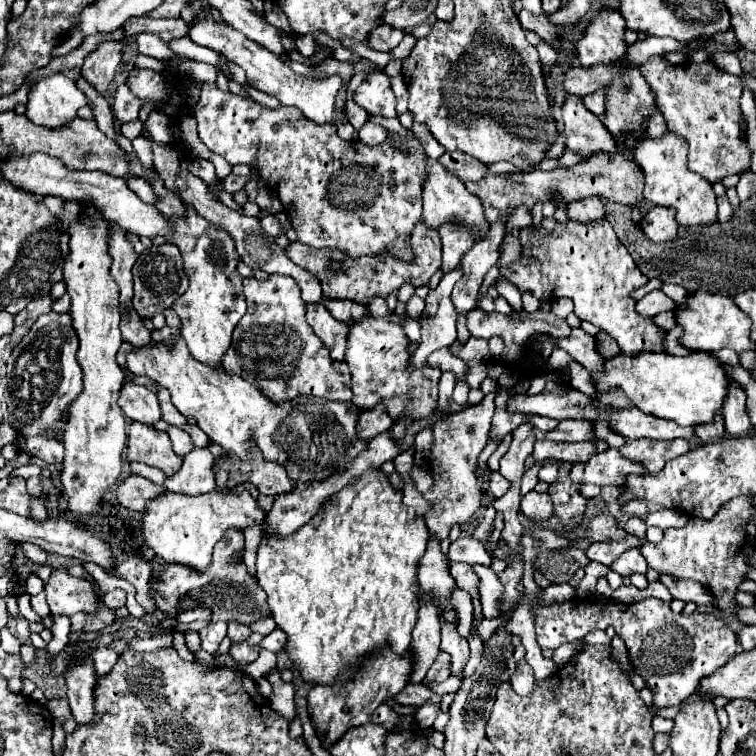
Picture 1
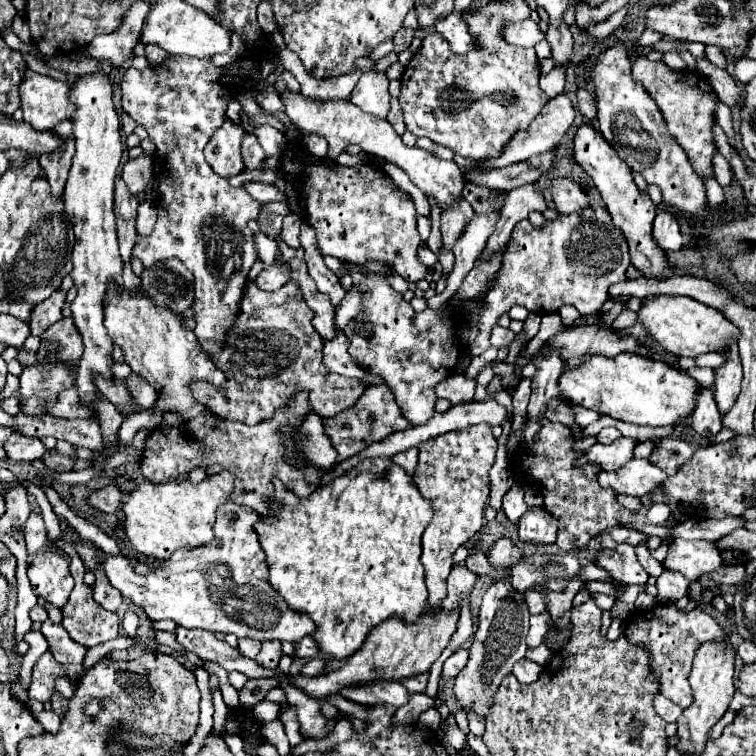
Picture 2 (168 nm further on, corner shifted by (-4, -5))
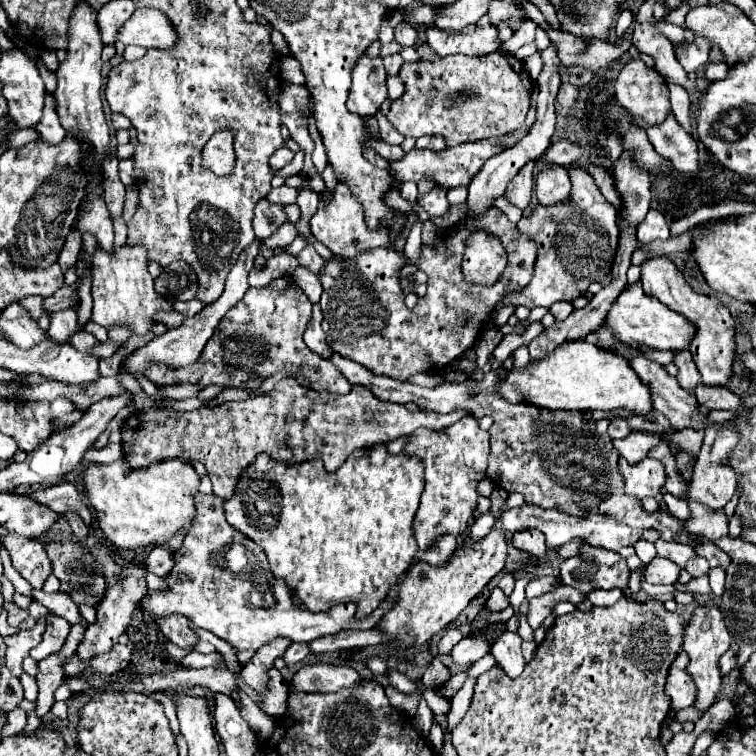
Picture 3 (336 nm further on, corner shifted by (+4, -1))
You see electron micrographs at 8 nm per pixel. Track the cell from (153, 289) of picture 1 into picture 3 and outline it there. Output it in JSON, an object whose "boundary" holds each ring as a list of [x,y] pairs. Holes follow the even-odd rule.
{"boundary":[[[174,261],[172,265],[164,267],[162,273],[156,277],[156,291],[166,297],[170,303],[176,301],[190,301],[196,295],[198,281],[194,271],[184,261]]]}

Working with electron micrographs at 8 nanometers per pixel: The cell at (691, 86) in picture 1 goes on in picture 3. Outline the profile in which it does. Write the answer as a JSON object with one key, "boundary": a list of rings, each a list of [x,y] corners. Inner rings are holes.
{"boundary":[[[630,59],[616,79],[616,99],[648,127],[660,125],[672,111],[664,77],[640,59]]]}

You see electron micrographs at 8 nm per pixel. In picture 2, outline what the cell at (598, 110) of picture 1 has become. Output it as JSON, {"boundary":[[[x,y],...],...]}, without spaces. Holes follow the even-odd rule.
{"boundary":[[[578,89],[578,91],[576,91],[576,97],[578,97],[576,109],[578,109],[586,119],[596,119],[596,103],[594,103],[594,97],[592,97],[586,89]]]}

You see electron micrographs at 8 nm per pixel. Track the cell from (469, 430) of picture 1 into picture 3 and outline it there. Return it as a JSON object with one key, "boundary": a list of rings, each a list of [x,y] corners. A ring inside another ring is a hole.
{"boundary":[[[462,417],[454,425],[432,431],[432,429],[418,429],[406,441],[402,453],[406,457],[422,457],[424,463],[424,491],[422,501],[414,517],[414,537],[420,545],[420,551],[430,549],[440,535],[454,535],[458,537],[468,529],[468,523],[474,519],[476,503],[480,499],[478,483],[486,477],[486,465],[490,455],[488,431],[478,427],[474,417]]]}

